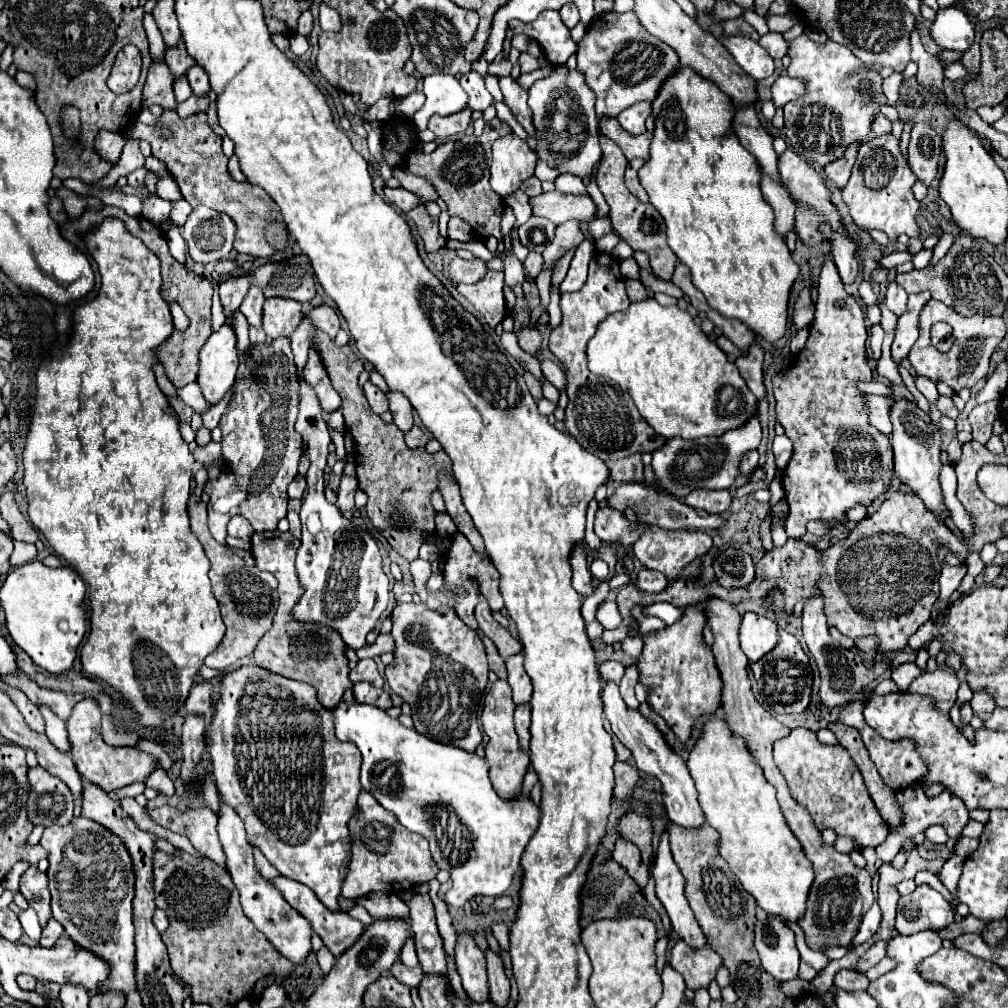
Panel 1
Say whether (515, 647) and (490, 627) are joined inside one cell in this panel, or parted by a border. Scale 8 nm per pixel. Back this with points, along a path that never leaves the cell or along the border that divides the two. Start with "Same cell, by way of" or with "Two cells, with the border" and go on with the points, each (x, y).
Same cell, by way of (501, 642)

